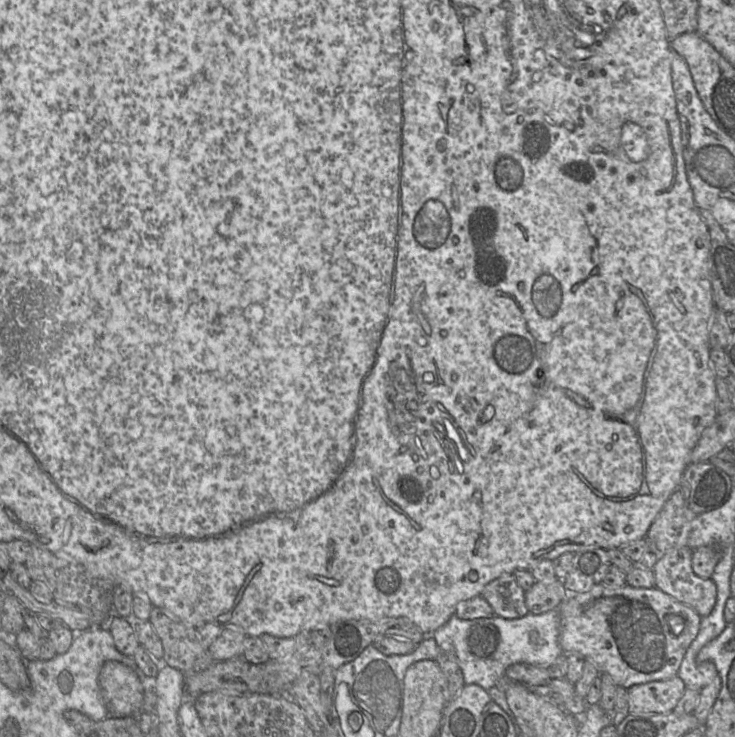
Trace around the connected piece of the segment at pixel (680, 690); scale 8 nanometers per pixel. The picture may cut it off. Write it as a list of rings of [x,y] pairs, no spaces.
[[[677,675],[668,680],[652,681],[628,688],[630,714],[671,713],[686,691]]]

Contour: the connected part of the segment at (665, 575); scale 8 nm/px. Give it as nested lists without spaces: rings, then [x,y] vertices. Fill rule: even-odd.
[[[683,546],[671,549],[660,557],[652,569],[655,588],[705,617],[715,607],[717,587],[711,579],[703,579],[694,573],[692,552],[693,549]]]

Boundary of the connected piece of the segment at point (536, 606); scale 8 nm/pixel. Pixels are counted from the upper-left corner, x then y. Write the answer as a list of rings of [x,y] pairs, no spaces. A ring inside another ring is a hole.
[[[562,580],[536,582],[525,592],[528,613],[542,614],[558,608],[567,598],[568,592]]]

